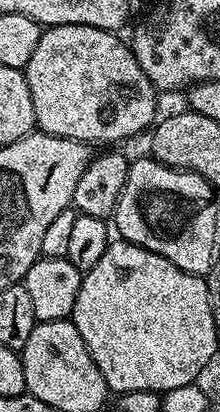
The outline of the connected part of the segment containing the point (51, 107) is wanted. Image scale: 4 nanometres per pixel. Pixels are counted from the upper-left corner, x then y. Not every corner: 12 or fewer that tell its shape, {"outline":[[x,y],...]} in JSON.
{"outline":[[49,27],[25,68],[38,130],[119,145],[155,86],[114,31]]}

